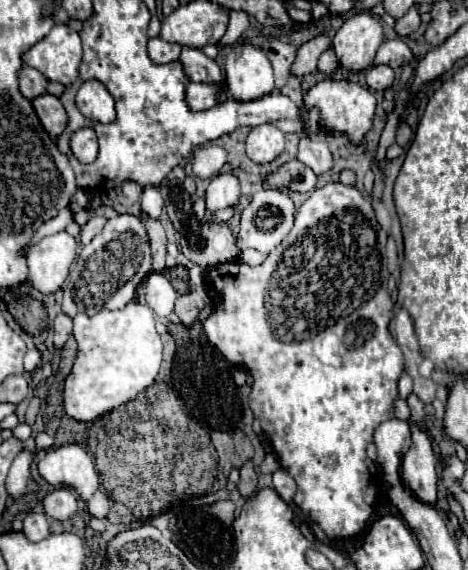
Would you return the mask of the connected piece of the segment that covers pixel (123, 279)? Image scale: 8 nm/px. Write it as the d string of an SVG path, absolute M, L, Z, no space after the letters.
M117 215L107 221L103 231L87 243L77 263L73 265L67 283L63 287L61 311L67 317L75 317L77 313L95 315L101 309L123 309L133 301L137 285L151 273L151 251L147 231L139 217L135 215Z

